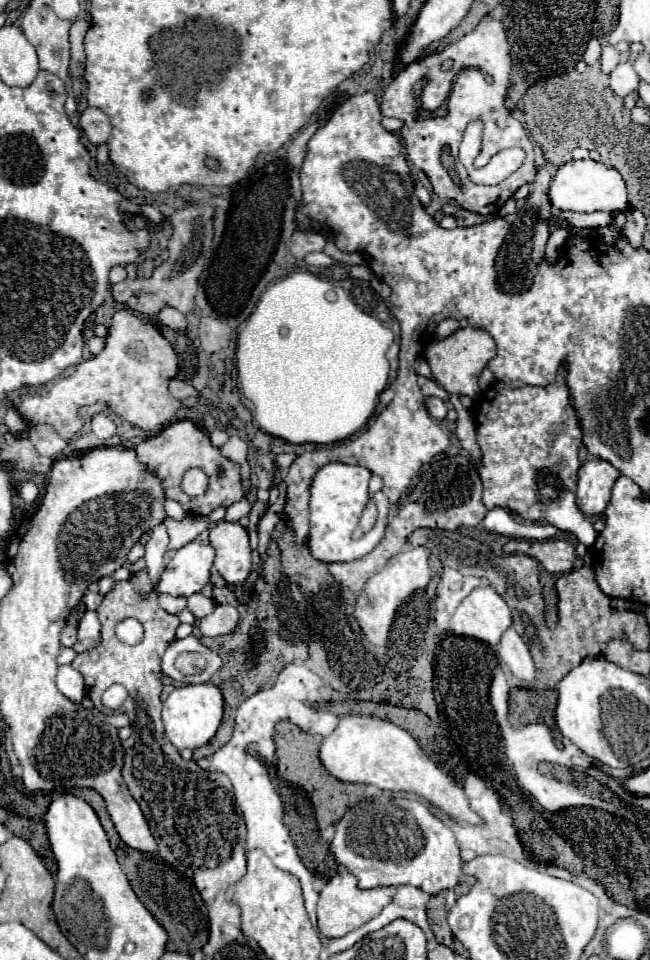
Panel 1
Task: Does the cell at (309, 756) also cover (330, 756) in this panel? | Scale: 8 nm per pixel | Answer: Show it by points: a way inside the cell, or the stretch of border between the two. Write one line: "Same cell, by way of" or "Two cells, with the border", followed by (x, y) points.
Two cells, with the border (321, 740), (319, 760), (321, 760), (325, 770), (333, 778), (341, 780), (341, 782), (363, 784)

